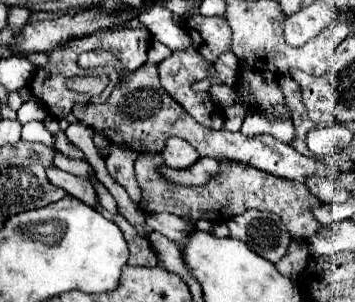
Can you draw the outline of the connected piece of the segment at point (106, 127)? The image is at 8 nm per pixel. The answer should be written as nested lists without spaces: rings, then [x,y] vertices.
[[[148,64],[134,72],[120,70],[118,86],[112,90],[110,98],[104,104],[76,104],[72,108],[72,114],[78,118],[78,122],[104,132],[104,136],[110,142],[128,144],[138,152],[162,152],[170,136],[180,136],[186,142],[190,142],[200,152],[200,156],[248,164],[280,178],[302,182],[308,176],[324,176],[324,178],[338,176],[338,172],[332,174],[314,158],[302,156],[290,144],[284,144],[270,134],[248,138],[242,132],[204,128],[202,124],[194,122],[194,118],[190,118],[190,114],[186,114],[186,110],[182,110],[182,106],[178,106],[178,102],[174,102],[170,94],[166,94],[166,90],[160,84],[156,66],[148,66]]]

